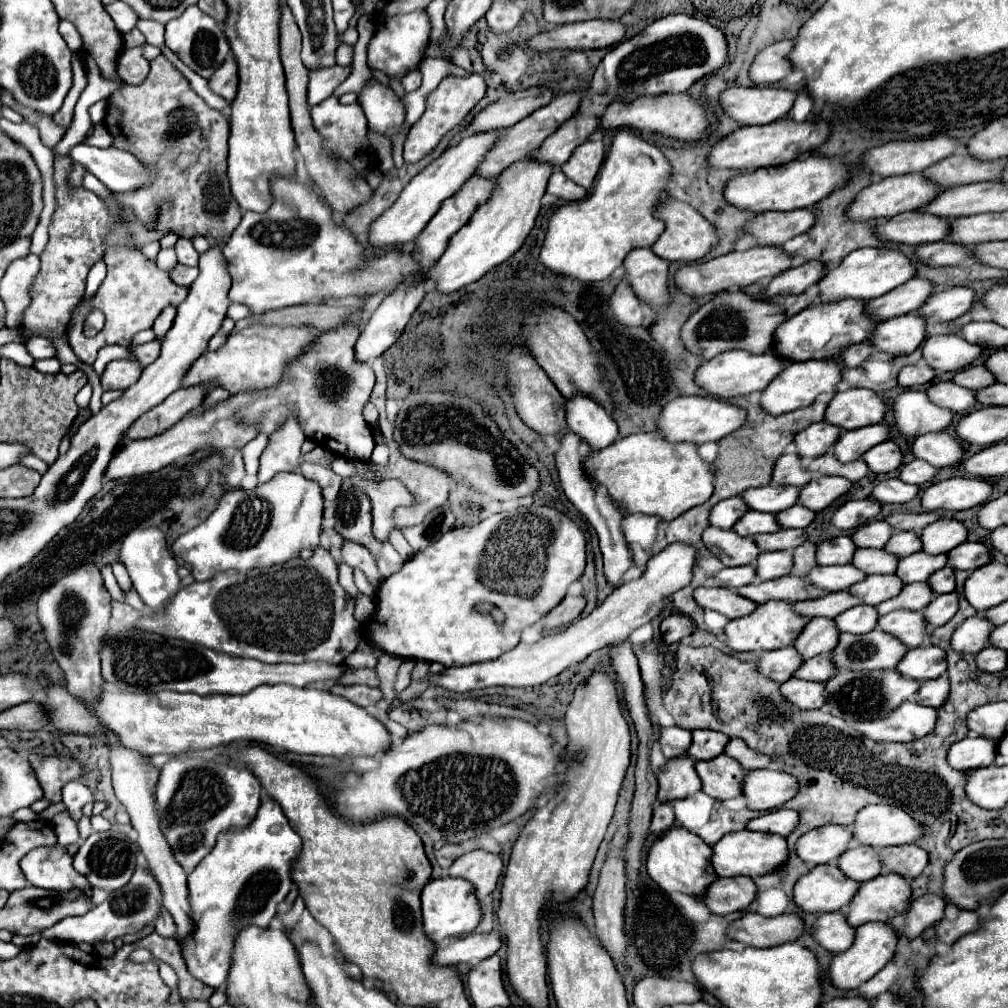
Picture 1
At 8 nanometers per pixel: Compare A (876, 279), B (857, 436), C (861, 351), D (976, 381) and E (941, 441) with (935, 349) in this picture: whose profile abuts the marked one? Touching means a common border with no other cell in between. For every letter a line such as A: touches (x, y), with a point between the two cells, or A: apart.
A: apart
B: apart
C: apart
D: touches (963, 368)
E: apart

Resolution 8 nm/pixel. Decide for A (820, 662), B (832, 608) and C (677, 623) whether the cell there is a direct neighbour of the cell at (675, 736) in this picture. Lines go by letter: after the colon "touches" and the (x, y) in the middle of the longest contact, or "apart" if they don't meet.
A: apart
B: apart
C: apart

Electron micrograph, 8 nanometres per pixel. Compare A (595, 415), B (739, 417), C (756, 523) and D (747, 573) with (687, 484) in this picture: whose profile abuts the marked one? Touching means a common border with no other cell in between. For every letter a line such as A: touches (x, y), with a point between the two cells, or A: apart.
A: touches (605, 447)
B: touches (675, 441)
C: apart
D: apart

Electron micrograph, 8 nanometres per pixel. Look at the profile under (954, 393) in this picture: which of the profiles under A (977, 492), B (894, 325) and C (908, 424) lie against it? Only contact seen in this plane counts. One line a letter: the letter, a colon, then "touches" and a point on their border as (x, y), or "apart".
A: apart
B: apart
C: touches (938, 404)

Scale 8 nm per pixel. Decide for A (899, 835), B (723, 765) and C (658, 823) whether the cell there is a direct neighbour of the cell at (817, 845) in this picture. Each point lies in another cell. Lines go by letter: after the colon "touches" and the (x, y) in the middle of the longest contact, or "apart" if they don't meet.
A: touches (852, 833)
B: apart
C: apart

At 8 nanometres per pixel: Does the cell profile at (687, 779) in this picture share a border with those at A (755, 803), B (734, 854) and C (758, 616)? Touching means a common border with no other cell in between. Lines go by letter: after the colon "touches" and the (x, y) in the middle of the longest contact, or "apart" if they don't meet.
A: apart
B: apart
C: apart

